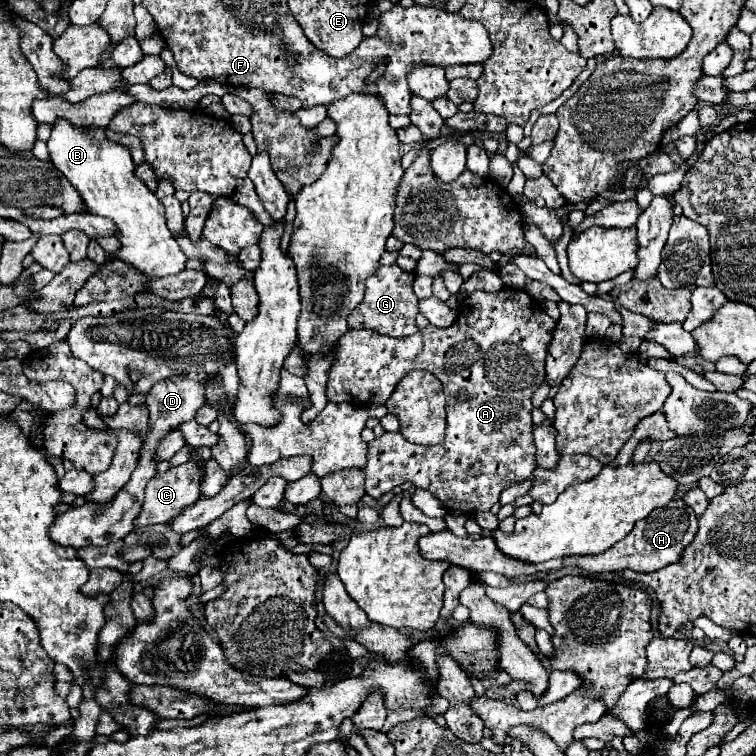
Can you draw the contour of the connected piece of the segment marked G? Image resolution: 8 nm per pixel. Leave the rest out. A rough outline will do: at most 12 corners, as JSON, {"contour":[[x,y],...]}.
{"contour":[[380,266],[350,328],[384,336],[418,332],[414,274]]}

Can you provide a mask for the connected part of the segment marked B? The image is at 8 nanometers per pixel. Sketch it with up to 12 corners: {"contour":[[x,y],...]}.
{"contour":[[68,120],[48,152],[84,212],[114,222],[110,256],[148,280],[184,270],[164,206],[126,146]]}

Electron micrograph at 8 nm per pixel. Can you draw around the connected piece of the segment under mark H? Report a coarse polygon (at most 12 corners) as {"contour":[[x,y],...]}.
{"contour":[[682,500],[650,512],[600,556],[562,558],[582,572],[652,572],[698,532]]}

